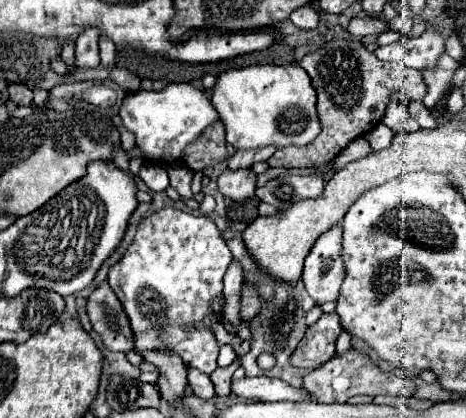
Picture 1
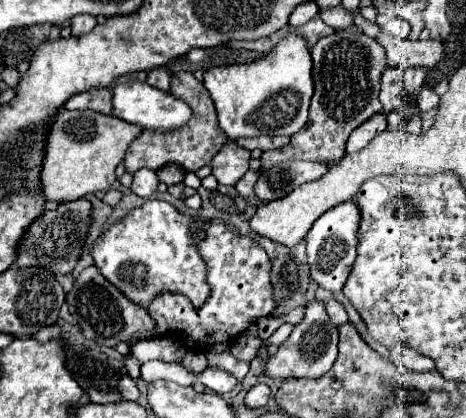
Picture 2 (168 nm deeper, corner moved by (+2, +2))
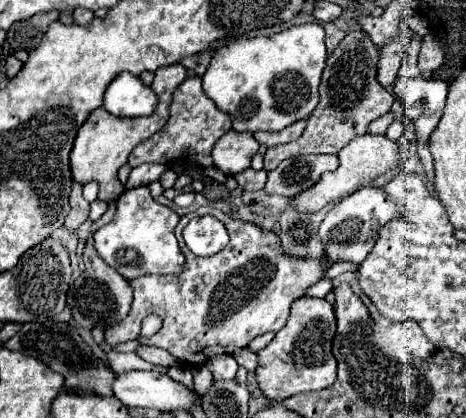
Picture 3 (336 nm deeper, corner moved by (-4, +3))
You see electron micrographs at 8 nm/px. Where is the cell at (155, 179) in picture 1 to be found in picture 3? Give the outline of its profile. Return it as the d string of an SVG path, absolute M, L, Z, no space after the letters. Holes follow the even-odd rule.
M137 186L119 196L113 222L95 232L95 250L127 280L147 274L179 274L185 268L185 256L175 238L177 224L179 214L175 210L155 202L151 198L149 186Z

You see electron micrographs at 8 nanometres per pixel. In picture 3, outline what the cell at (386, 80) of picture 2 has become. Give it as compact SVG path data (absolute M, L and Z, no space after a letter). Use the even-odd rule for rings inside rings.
M395 38L391 44L381 46L381 60L379 60L379 84L391 90L399 78L401 64L405 60L405 44L401 38Z

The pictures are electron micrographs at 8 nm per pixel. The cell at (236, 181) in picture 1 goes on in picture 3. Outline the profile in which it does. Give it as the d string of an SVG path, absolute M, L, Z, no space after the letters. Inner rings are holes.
M227 132L223 140L217 140L215 148L211 150L213 164L225 176L237 176L251 166L253 154L257 154L259 144L255 142L251 132Z

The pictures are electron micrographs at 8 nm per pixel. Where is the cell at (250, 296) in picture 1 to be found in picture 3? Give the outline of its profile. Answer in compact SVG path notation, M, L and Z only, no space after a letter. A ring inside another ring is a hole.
M203 206L197 208L185 216L181 216L181 222L177 224L177 240L179 246L187 258L187 268L183 270L183 274L179 276L141 276L139 280L131 280L133 286L133 306L131 312L127 316L127 320L123 320L121 324L115 324L111 328L105 330L105 342L109 346L117 346L123 344L127 340L137 340L145 346L155 346L161 350L167 350L169 354L173 354L177 360L181 360L181 364L193 366L193 364L205 364L207 358L215 356L215 354L231 354L239 348L245 348L255 336L265 334L265 332L279 332L289 318L289 310L291 304L305 294L305 290L309 286L313 286L321 276L323 270L327 270L331 266L331 262L327 258L321 260L295 260L283 254L281 246L279 246L279 238L273 232L261 230L259 226L251 224L251 222L241 222L241 220L233 220L227 214L223 214L221 210ZM199 216L215 216L217 220L221 220L229 232L229 246L225 246L221 252L213 254L213 256L195 256L185 240L183 240L183 228ZM149 314L157 314L163 320L163 326L157 334L153 334L151 338L141 338L139 330L141 330L141 320Z

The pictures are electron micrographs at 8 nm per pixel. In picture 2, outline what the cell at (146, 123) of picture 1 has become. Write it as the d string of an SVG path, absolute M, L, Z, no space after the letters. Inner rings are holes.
M127 81L127 83L119 83L113 85L113 115L133 123L133 125L141 125L145 129L177 129L183 123L187 123L191 119L191 109L187 107L187 103L183 103L181 99L175 99L171 93L159 91L155 87L151 87L149 83L141 83L141 81Z

